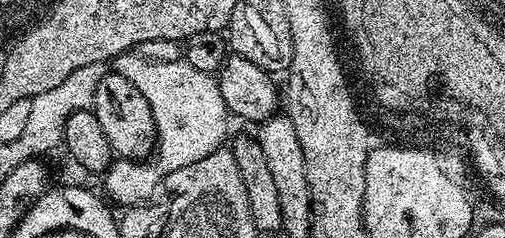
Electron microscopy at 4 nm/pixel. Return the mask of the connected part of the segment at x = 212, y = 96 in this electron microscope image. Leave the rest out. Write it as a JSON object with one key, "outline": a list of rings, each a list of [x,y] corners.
{"outline":[[[131,50],[114,57],[112,71],[128,78],[128,82],[144,94],[152,106],[152,118],[158,131],[158,143],[151,159],[143,162],[118,158],[104,173],[105,195],[121,206],[133,206],[149,201],[157,193],[162,179],[172,170],[192,166],[192,162],[200,162],[200,158],[208,158],[215,148],[223,147],[228,113],[217,79],[204,74],[204,70],[188,66],[184,58],[156,62]]]}

